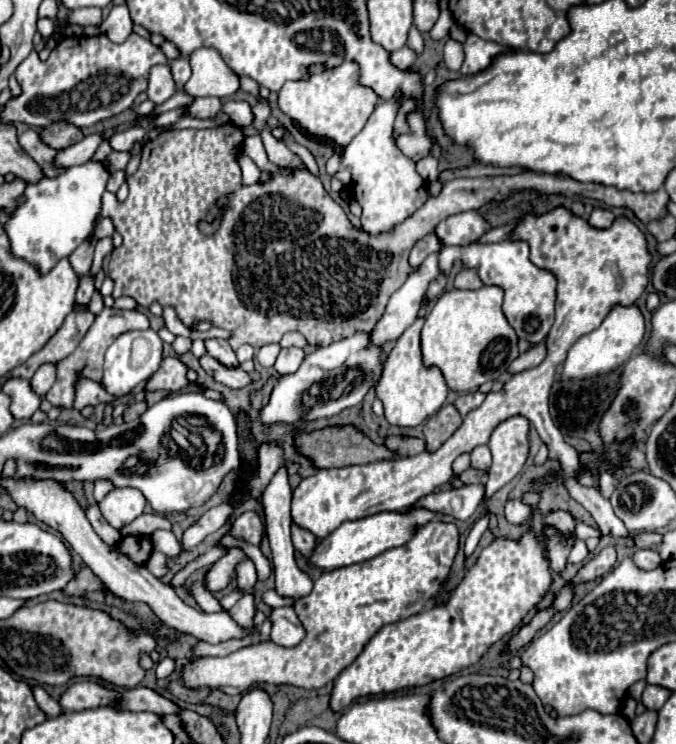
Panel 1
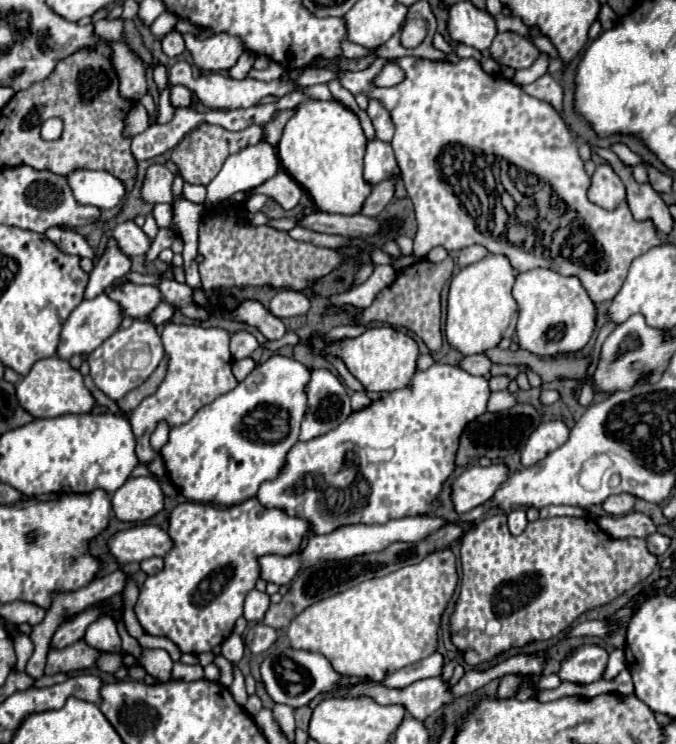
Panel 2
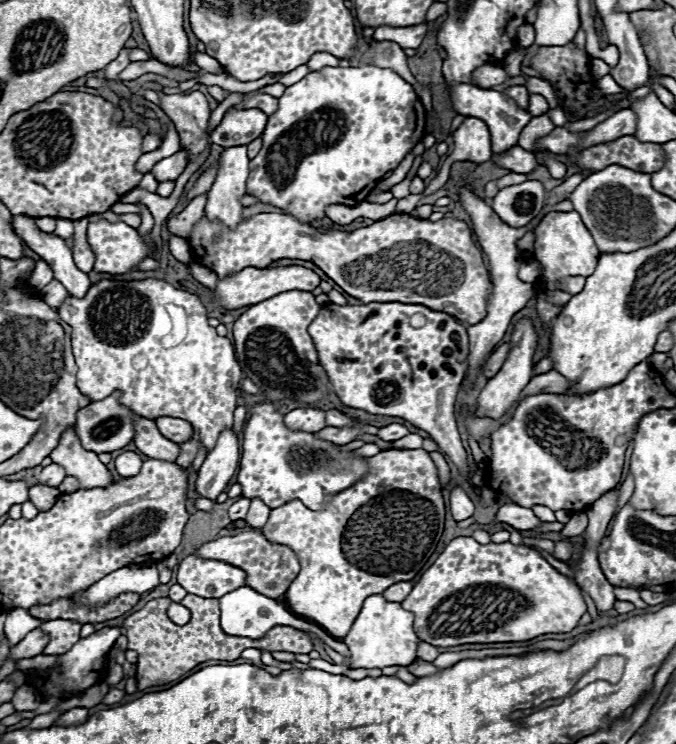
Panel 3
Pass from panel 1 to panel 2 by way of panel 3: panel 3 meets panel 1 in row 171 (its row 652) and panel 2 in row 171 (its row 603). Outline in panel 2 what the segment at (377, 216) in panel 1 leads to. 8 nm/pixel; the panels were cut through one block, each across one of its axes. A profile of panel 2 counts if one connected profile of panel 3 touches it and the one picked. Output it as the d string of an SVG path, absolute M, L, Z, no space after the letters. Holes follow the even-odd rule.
M380 140L368 142L366 158L364 158L364 178L372 184L378 184L380 180L396 172L398 172L398 164L396 164L392 146Z

